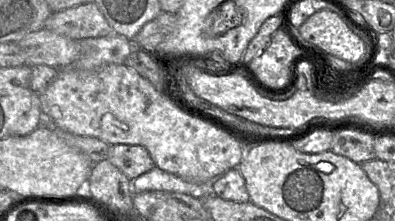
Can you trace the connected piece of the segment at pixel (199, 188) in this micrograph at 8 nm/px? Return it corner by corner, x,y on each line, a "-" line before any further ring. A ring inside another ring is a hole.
155,166
150,171
132,180
133,194
159,190
184,193
193,196
203,196
210,193
213,183
218,178
219,177
214,177
204,185
196,185

